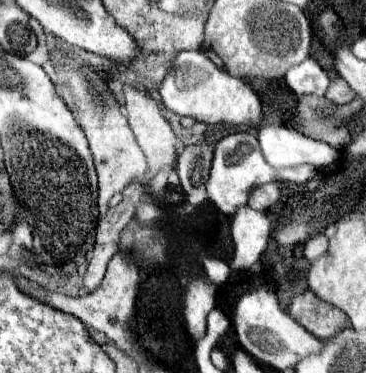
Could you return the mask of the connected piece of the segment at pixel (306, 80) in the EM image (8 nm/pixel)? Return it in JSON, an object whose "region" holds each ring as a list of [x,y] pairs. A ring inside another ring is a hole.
{"region":[[[307,57],[301,65],[291,67],[285,75],[285,81],[299,95],[311,93],[311,95],[321,97],[321,95],[325,95],[325,91],[329,87],[327,73],[321,69],[321,65],[313,57]]]}

